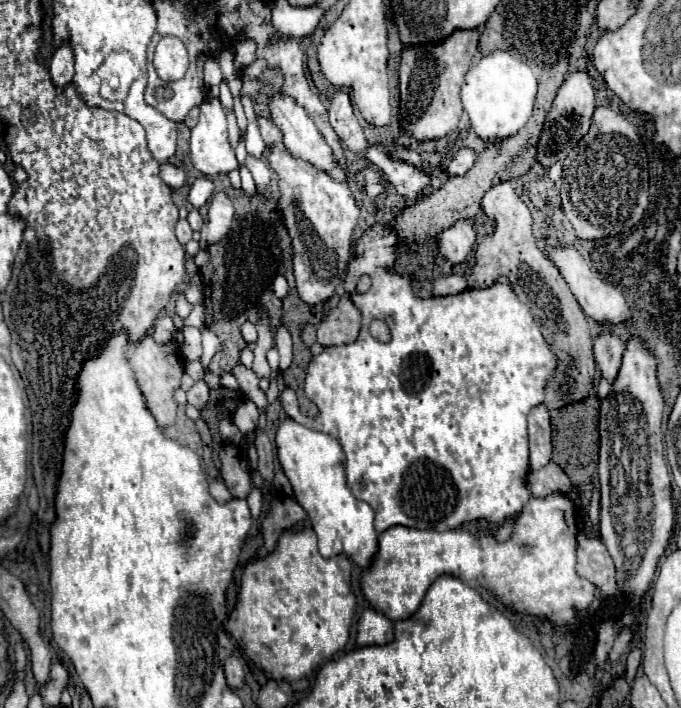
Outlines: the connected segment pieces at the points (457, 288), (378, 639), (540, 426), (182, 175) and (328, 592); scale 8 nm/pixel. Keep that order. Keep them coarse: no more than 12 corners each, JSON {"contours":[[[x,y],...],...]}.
{"contours":[[[452,276],[436,280],[432,294],[450,296],[466,290],[466,278]],[[376,608],[358,624],[358,646],[388,644],[394,624]],[[548,410],[528,414],[530,470],[552,460]],[[172,164],[160,166],[160,178],[178,190],[186,184],[186,172]],[[312,528],[244,570],[226,628],[268,678],[310,688],[350,640],[346,556]]]}

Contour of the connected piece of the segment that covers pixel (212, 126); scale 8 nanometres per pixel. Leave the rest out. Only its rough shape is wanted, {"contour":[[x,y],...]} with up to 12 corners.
{"contour":[[208,96],[190,154],[206,176],[238,168],[226,114]]}

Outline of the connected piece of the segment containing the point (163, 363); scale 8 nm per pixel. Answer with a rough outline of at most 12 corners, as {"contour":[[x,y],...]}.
{"contour":[[146,334],[130,356],[156,422],[176,420],[174,390],[184,358],[178,342]]}

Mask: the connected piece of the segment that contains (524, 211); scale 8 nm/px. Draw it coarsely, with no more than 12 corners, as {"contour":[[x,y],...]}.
{"contour":[[510,182],[480,206],[468,288],[506,276],[558,360],[548,410],[588,398],[596,374],[588,318],[532,238]]}

